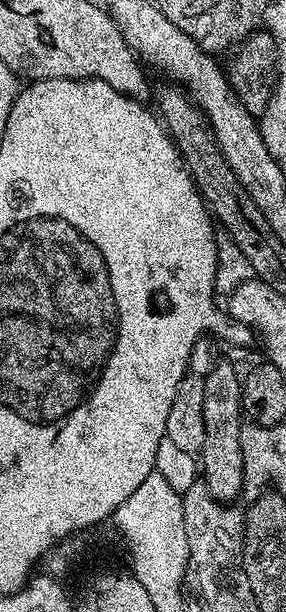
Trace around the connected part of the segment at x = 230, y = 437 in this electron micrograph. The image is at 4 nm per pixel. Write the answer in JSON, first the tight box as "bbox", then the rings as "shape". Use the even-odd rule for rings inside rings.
{"bbox":[199,359,243,502],"shape":[[[218,359],[203,377],[203,446],[199,453],[199,472],[209,496],[218,502],[232,502],[241,494],[243,450],[241,449],[242,377],[227,361]]]}

